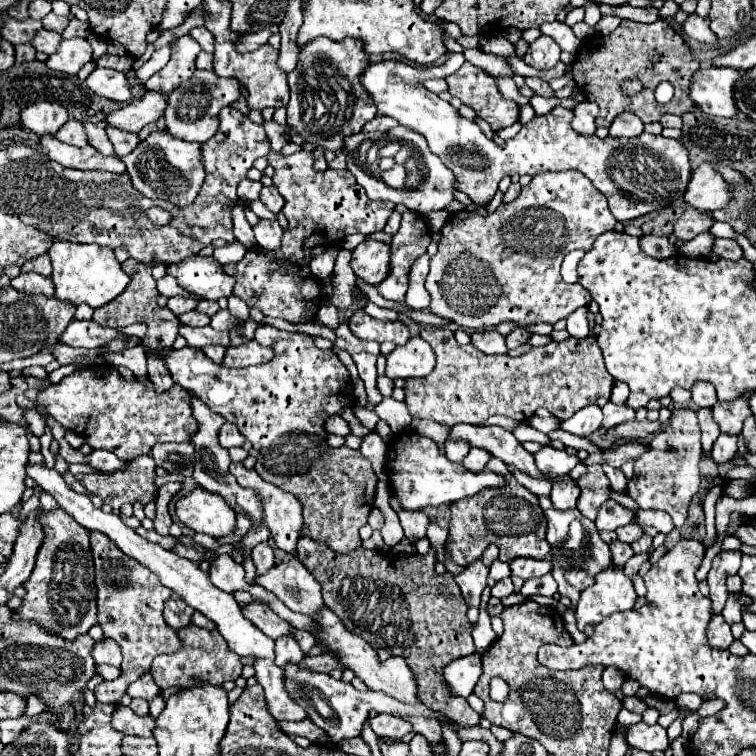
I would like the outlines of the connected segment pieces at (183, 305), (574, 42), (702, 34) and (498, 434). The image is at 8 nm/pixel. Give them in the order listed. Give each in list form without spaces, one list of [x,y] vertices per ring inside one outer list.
[[[174,296],[168,300],[168,308],[178,316],[178,314],[184,314],[184,312],[190,312],[196,308],[196,300],[190,300],[190,298],[182,298],[182,296]]]
[[[558,20],[556,22],[548,22],[548,24],[542,24],[540,26],[540,32],[546,34],[546,36],[550,36],[550,38],[554,38],[554,40],[558,40],[560,48],[573,55],[580,48],[581,41],[575,36],[568,24],[562,24]]]
[[[692,14],[686,22],[684,22],[684,32],[686,36],[690,36],[696,42],[704,42],[704,44],[716,44],[718,36],[712,32],[708,18],[700,18],[698,14]]]
[[[456,424],[450,428],[448,440],[466,440],[472,448],[482,448],[490,452],[494,458],[500,458],[504,464],[516,466],[520,472],[536,478],[548,480],[534,462],[534,456],[522,448],[522,444],[514,438],[512,432],[500,426],[472,426],[472,424]]]

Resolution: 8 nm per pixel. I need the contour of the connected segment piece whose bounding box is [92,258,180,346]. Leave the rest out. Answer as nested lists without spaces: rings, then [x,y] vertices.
[[[128,258],[124,264],[122,264],[122,270],[130,276],[130,284],[126,286],[126,290],[116,296],[110,304],[104,304],[100,308],[94,310],[94,316],[92,320],[100,326],[106,326],[106,328],[126,328],[130,324],[136,324],[136,322],[144,322],[148,324],[148,334],[146,334],[146,340],[148,344],[160,344],[160,346],[172,346],[174,340],[176,340],[176,334],[178,334],[178,328],[180,328],[180,322],[178,318],[170,312],[170,310],[164,310],[158,306],[158,290],[156,290],[156,280],[152,278],[152,270],[132,258]]]

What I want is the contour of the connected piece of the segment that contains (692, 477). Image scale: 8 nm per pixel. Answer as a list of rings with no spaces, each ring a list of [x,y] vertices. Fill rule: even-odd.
[[[674,408],[672,418],[664,430],[654,434],[652,438],[652,452],[646,452],[634,464],[634,478],[628,482],[630,496],[638,502],[640,508],[648,510],[664,510],[672,516],[676,528],[680,528],[686,520],[686,512],[690,500],[700,490],[700,424],[698,412],[692,408]],[[664,448],[674,448],[674,454],[664,454]]]

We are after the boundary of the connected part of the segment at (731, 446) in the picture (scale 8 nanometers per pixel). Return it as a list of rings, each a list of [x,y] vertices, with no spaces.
[[[720,434],[712,448],[712,460],[716,464],[726,464],[738,456],[738,436]]]

